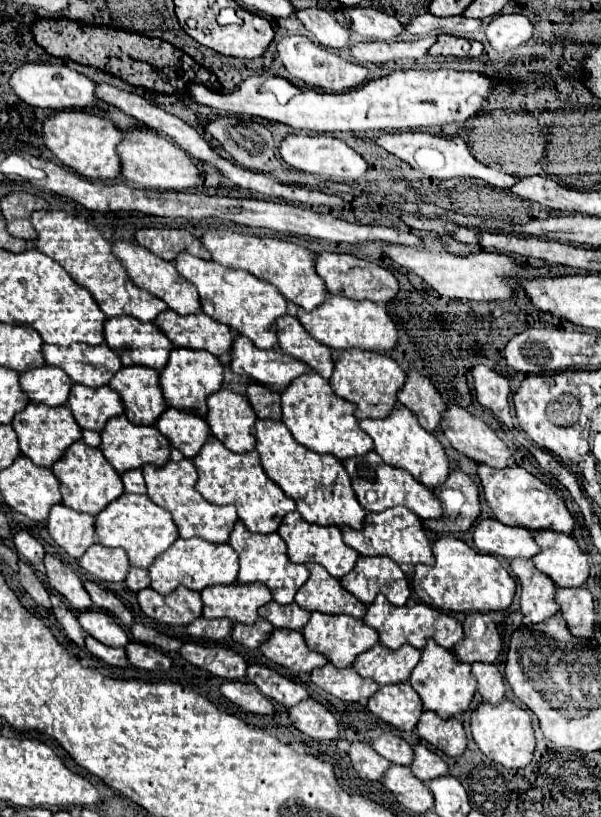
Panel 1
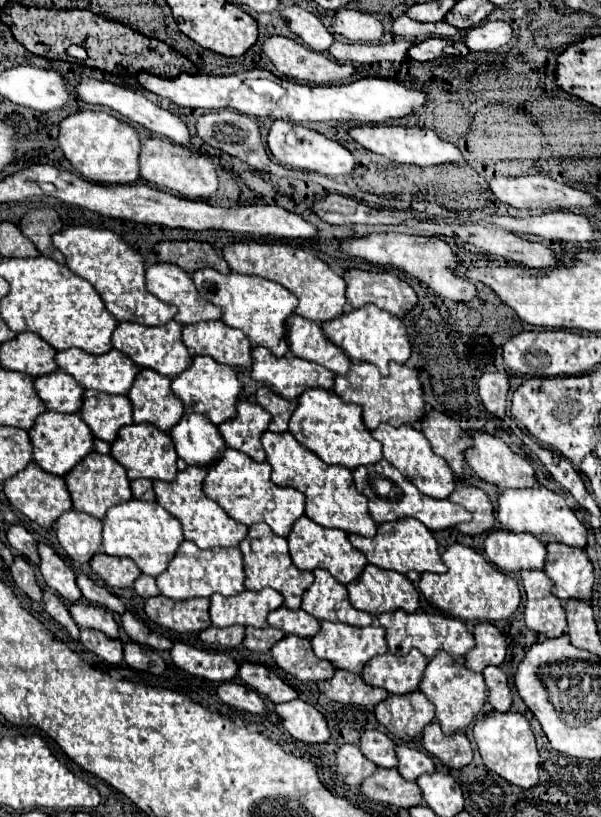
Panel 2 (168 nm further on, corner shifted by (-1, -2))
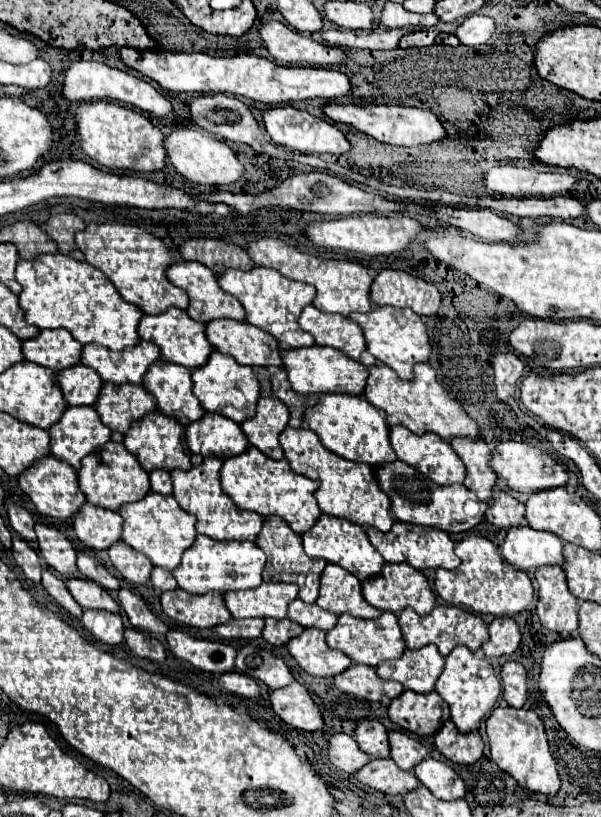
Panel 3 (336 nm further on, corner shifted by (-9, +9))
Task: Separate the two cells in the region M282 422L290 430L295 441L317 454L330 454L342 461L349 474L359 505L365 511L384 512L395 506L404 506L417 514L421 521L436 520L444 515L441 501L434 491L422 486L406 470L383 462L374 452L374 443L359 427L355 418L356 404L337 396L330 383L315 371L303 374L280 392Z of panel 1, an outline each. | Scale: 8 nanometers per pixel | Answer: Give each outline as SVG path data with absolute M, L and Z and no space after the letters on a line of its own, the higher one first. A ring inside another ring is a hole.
M315 371L303 374L280 392L282 422L290 430L295 441L317 454L330 454L340 461L363 456L374 451L374 443L359 427L355 418L356 404L337 396L330 383Z
M371 451L363 456L348 458L347 461L342 461L342 464L349 474L357 501L365 511L378 513L395 506L404 506L411 510L411 513L417 514L421 521L443 517L444 510L441 507L441 501L434 491L427 486L422 486L421 482L417 482L406 470L383 462L376 452Z

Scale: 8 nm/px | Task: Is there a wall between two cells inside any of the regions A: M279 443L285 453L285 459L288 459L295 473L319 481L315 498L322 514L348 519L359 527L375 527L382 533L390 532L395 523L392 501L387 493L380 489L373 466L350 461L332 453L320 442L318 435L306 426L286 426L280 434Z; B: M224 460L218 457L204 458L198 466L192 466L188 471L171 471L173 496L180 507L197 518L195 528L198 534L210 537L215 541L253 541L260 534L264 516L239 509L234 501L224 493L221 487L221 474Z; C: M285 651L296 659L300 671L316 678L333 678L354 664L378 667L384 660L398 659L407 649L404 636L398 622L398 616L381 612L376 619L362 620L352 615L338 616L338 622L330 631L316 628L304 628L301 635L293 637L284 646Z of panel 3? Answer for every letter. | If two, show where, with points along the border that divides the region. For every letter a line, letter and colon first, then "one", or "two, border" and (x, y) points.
A: one
B: one
C: two, border (326, 632), (326, 643), (330, 647), (343, 652), (354, 663)

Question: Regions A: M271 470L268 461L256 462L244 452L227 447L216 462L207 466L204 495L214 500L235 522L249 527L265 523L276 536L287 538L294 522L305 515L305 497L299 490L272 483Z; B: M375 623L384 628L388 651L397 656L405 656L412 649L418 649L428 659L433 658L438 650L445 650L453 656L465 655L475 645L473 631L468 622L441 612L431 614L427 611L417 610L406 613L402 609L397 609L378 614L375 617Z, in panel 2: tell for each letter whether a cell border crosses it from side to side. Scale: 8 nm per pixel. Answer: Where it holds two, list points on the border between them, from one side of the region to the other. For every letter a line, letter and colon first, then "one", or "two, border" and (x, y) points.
A: one
B: one

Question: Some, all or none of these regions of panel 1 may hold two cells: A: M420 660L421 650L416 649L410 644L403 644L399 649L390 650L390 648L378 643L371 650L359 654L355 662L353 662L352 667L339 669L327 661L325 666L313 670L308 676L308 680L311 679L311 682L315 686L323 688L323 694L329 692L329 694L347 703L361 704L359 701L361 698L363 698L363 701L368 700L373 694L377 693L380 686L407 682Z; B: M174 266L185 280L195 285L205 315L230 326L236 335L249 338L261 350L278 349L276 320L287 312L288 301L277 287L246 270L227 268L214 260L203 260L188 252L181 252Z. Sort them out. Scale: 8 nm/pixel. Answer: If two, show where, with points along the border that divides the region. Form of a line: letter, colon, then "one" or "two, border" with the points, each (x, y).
A: two, border (352, 666), (360, 675), (368, 677), (380, 685)
B: one

